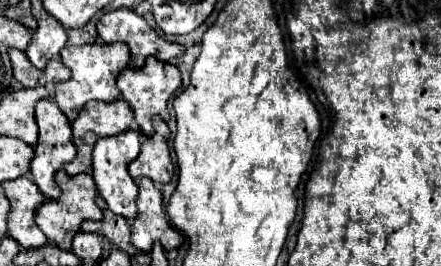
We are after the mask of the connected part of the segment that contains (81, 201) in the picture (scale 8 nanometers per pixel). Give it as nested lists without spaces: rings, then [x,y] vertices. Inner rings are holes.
[[[59,170],[55,180],[57,180],[57,184],[59,184],[63,194],[61,194],[59,200],[45,202],[37,210],[37,218],[35,220],[37,220],[37,226],[43,230],[43,234],[47,236],[47,240],[55,242],[61,250],[71,250],[71,240],[81,230],[83,220],[101,220],[103,218],[99,206],[95,204],[97,186],[93,186],[93,176],[91,174],[69,176],[69,174],[65,174],[65,170]]]

